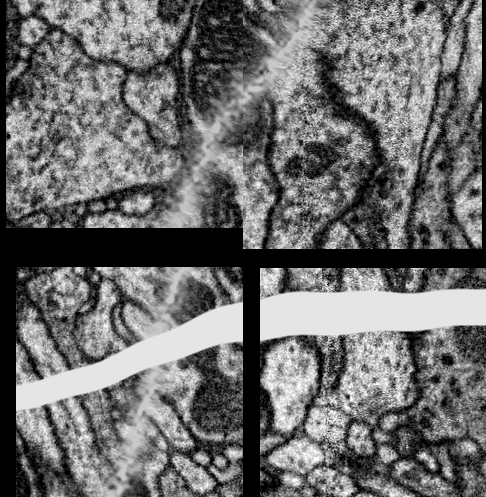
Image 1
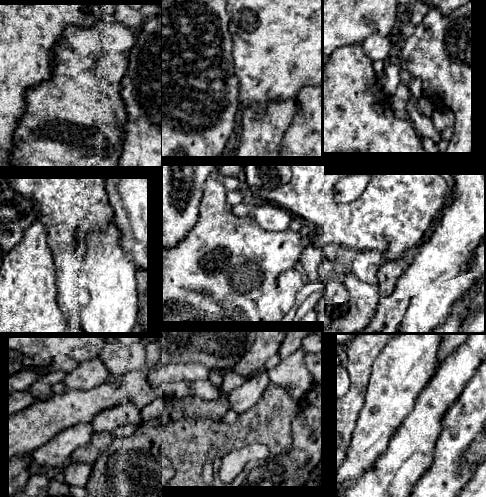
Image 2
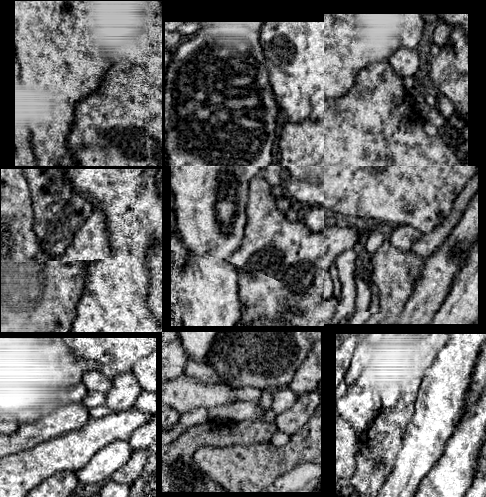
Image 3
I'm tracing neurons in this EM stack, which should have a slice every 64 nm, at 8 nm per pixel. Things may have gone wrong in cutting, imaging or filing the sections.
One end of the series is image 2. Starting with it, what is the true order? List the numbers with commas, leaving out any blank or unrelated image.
2, 3, 1

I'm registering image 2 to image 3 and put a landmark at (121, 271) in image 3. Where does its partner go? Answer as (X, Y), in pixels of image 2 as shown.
(32, 268)

